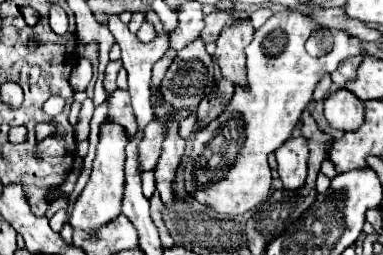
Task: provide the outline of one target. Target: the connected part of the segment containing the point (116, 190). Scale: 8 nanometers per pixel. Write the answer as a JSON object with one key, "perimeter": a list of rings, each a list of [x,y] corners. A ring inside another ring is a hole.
{"perimeter":[[[106,117],[106,121],[100,125],[100,141],[98,141],[98,149],[96,149],[96,157],[94,157],[94,165],[92,165],[92,173],[88,179],[88,185],[84,187],[84,191],[80,193],[80,197],[76,199],[72,217],[70,217],[70,225],[76,229],[98,229],[102,225],[106,225],[106,221],[112,221],[114,217],[120,215],[120,207],[122,207],[122,189],[124,189],[124,163],[126,163],[126,145],[128,145],[128,135],[126,129],[112,121],[110,117]]]}

